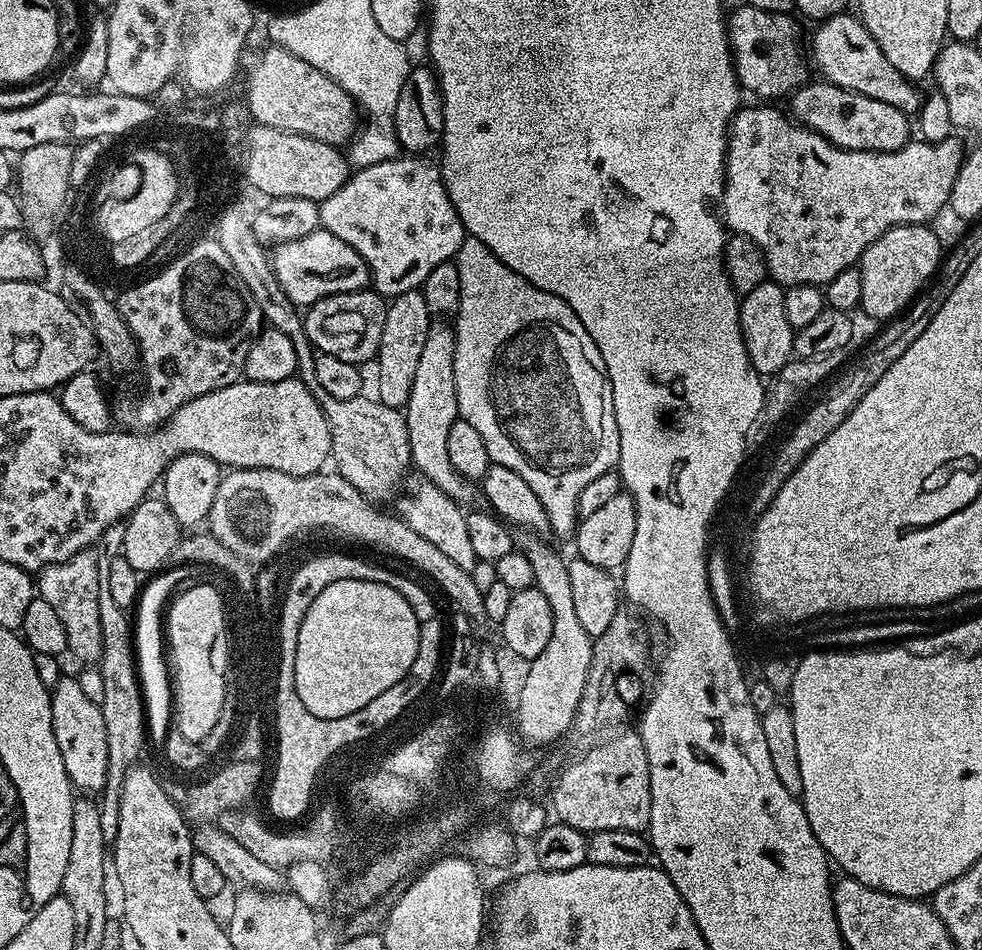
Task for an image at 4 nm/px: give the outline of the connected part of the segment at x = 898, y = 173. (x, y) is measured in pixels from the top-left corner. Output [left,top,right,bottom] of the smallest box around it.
[718,106,966,288]

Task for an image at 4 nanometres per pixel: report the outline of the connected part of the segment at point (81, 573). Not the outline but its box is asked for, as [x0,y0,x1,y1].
[38,550,104,666]

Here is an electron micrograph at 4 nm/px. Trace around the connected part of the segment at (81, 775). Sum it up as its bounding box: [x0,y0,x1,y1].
[50,675,108,794]

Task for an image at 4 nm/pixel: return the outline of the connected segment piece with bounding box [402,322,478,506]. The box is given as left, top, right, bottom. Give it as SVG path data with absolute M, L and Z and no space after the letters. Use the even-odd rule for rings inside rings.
M434 322L430 334L426 334L426 346L422 346L422 358L414 373L414 386L410 386L410 398L403 409L409 432L411 467L420 471L423 479L429 480L442 494L461 506L472 506L478 500L478 488L467 480L454 466L450 466L450 453L446 441L450 438L450 426L458 419L458 390L454 386L454 346L456 334L448 322Z

